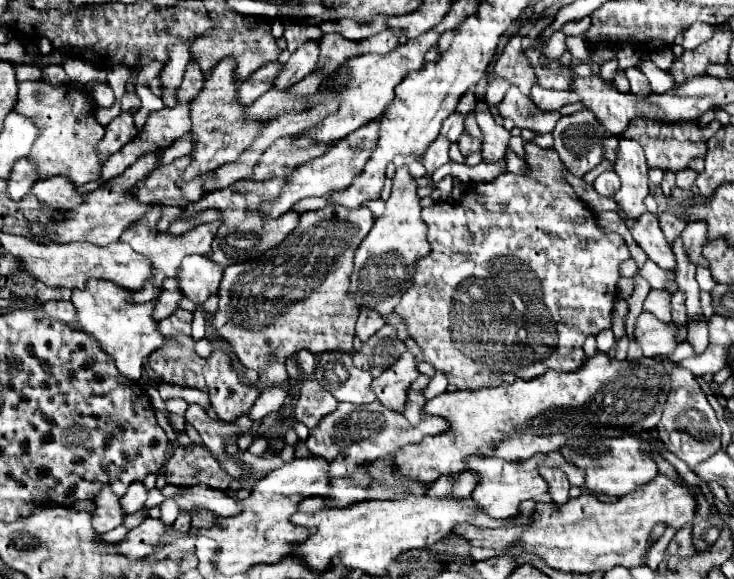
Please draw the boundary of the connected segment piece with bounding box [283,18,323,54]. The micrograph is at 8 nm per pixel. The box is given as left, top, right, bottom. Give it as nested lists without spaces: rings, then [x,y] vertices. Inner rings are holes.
[[[288,18],[283,21],[284,24],[284,34],[285,40],[287,42],[287,49],[291,54],[303,46],[305,42],[311,42],[311,40],[321,40],[323,33],[321,29],[316,25],[302,25],[295,24]]]

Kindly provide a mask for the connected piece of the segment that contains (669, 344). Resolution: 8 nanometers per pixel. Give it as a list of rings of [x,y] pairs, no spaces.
[[[641,312],[637,318],[633,338],[647,358],[653,358],[655,354],[671,354],[677,346],[675,324],[663,324],[649,312]]]

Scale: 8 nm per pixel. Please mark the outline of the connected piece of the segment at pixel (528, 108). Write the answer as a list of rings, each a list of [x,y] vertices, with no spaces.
[[[507,90],[498,108],[501,116],[512,120],[515,126],[525,126],[533,132],[553,132],[561,116],[559,112],[541,112],[519,90]]]

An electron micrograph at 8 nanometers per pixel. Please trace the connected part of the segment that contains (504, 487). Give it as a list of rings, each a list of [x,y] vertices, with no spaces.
[[[475,456],[475,460],[467,460],[465,470],[479,476],[477,486],[471,492],[471,498],[491,518],[511,518],[515,514],[519,514],[521,502],[533,500],[533,498],[547,492],[547,484],[537,474],[537,470],[531,470],[531,472],[521,470],[521,462],[507,462],[507,460],[499,460],[499,458],[479,458],[479,456]]]

